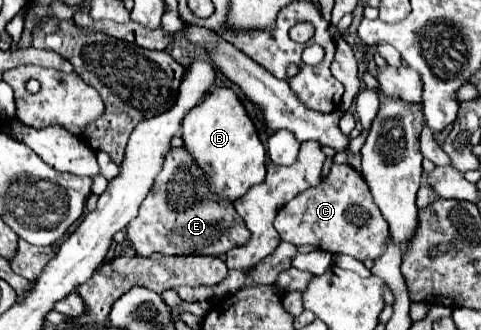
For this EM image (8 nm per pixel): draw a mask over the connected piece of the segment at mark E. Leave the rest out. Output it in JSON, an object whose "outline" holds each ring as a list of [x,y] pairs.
{"outline":[[[184,146],[170,150],[170,156],[166,156],[166,164],[162,172],[156,176],[150,194],[140,206],[140,214],[126,226],[126,240],[136,250],[136,254],[150,256],[152,252],[162,252],[162,254],[176,254],[176,256],[182,254],[218,256],[218,254],[226,254],[232,248],[244,246],[250,240],[250,230],[246,228],[244,218],[234,210],[234,204],[230,204],[230,200],[224,200],[216,192],[210,192],[208,176],[190,156],[192,154]]]}

